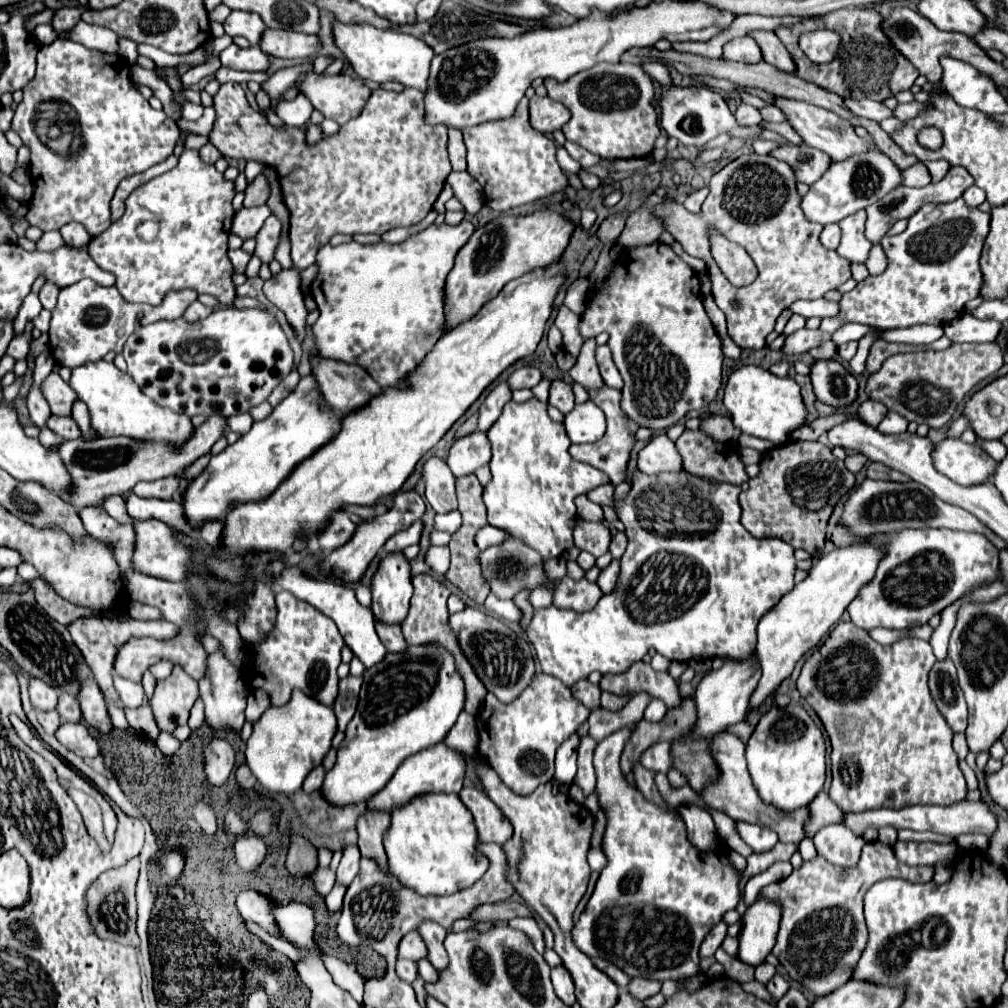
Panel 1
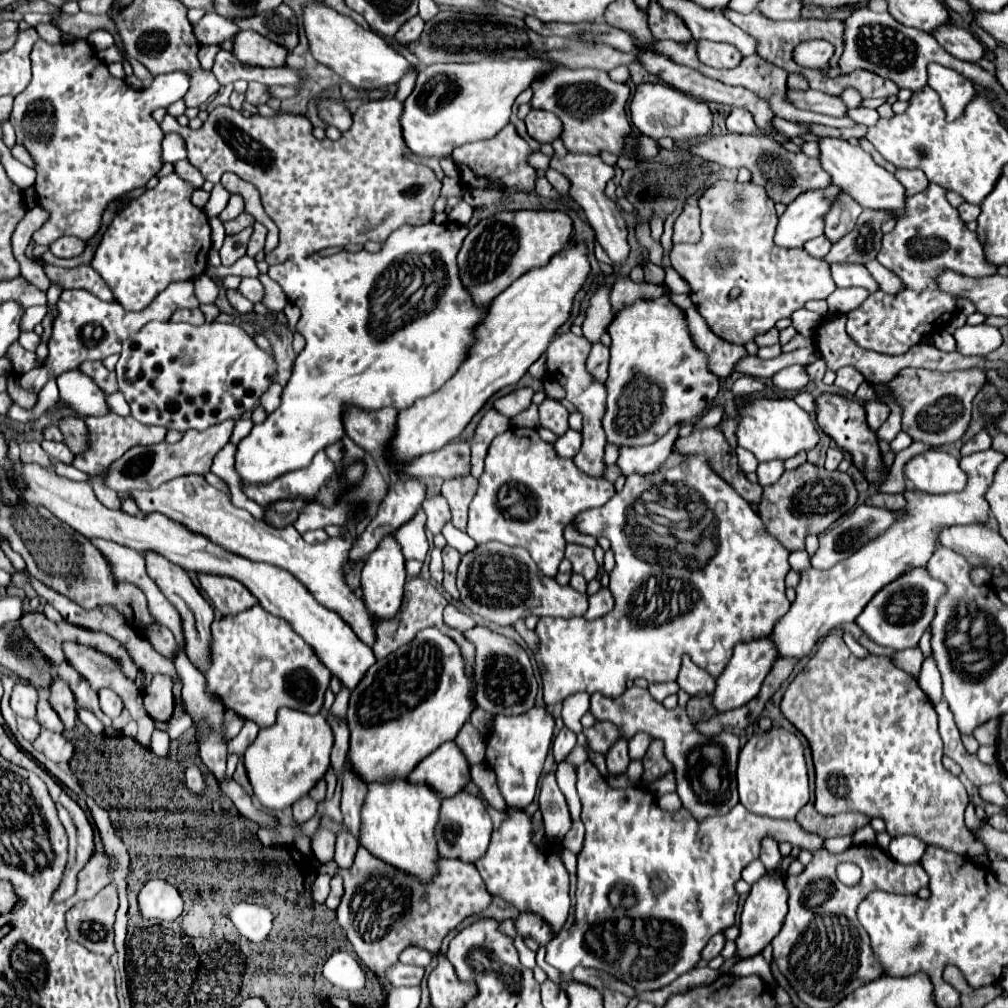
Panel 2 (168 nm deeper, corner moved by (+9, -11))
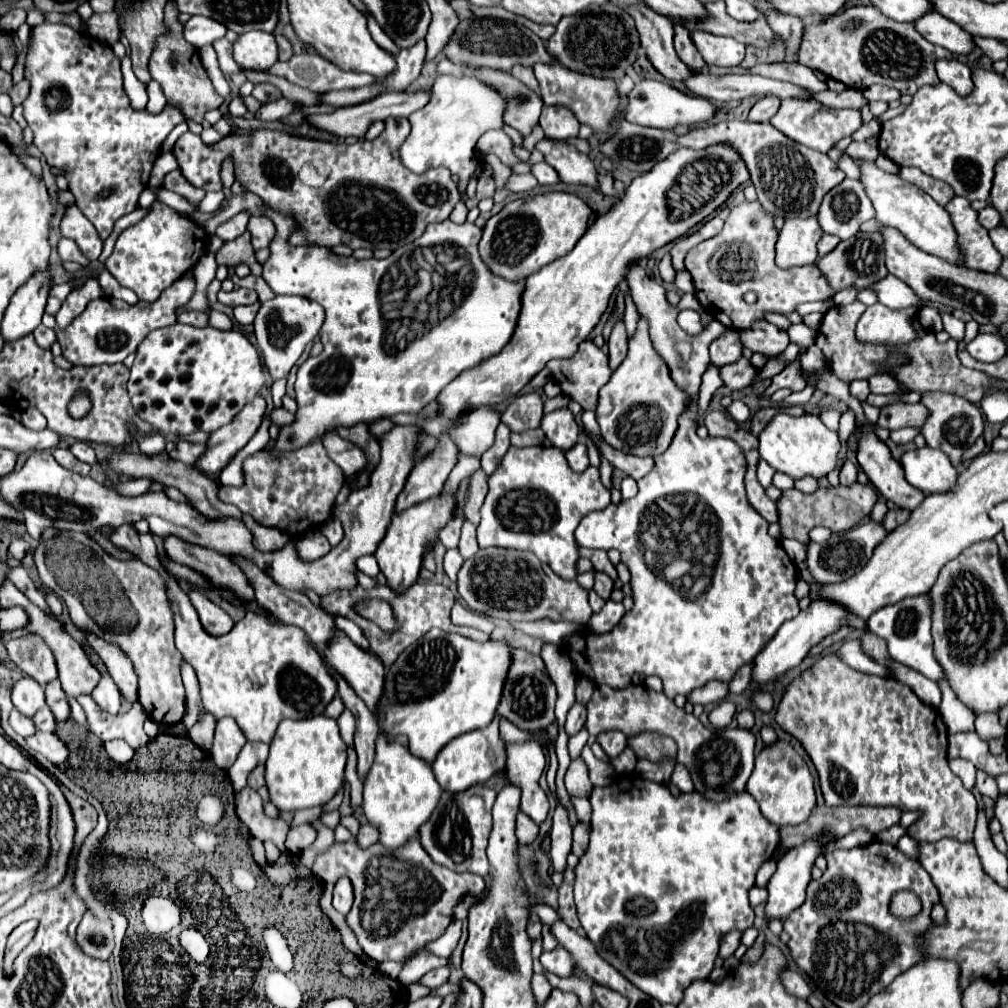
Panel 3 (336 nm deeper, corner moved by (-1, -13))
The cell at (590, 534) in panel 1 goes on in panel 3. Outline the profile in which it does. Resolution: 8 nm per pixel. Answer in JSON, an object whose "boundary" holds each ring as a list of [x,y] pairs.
{"boundary":[[[597,573],[595,575],[595,593],[601,597],[601,599],[605,599],[605,601],[609,601],[609,597],[611,597],[611,591],[613,591],[613,579],[609,577],[609,575],[605,575],[605,573]]]}

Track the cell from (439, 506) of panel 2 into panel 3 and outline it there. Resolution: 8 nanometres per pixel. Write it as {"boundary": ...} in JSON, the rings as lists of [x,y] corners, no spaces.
{"boundary":[[[457,515],[449,521],[449,525],[445,529],[441,529],[441,543],[447,547],[447,549],[457,549],[459,545],[459,535],[461,535],[461,523],[463,523],[463,517]]]}

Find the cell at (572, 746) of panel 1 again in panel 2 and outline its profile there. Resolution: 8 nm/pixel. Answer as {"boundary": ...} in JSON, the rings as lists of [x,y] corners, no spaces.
{"boundary":[[[563,727],[559,731],[559,735],[555,737],[555,741],[553,741],[553,759],[555,759],[555,763],[561,763],[563,759],[567,759],[567,755],[573,751],[575,745],[577,745],[575,733],[569,731],[567,727]]]}

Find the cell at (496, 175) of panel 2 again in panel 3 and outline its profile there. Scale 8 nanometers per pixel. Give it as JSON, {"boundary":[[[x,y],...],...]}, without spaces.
{"boundary":[[[503,129],[487,131],[477,143],[477,151],[479,153],[495,153],[509,167],[519,163],[519,159],[513,155],[513,141],[505,135]]]}

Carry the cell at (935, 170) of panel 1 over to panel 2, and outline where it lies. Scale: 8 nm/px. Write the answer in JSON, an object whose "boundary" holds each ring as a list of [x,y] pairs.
{"boundary":[[[929,183],[925,191],[905,199],[905,211],[897,219],[897,227],[883,237],[877,261],[901,279],[903,291],[897,295],[883,291],[871,293],[857,309],[847,311],[847,333],[857,345],[889,355],[901,355],[923,337],[943,331],[953,317],[959,297],[939,287],[937,277],[943,271],[955,271],[975,279],[995,273],[995,267],[983,257],[977,233],[967,229],[957,209],[945,199],[945,189],[937,183]]]}

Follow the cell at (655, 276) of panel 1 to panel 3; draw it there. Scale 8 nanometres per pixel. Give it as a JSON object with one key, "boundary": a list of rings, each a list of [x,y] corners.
{"boundary":[[[641,319],[635,335],[629,339],[629,353],[625,361],[613,371],[611,379],[599,391],[597,423],[601,437],[615,449],[637,457],[661,455],[677,429],[677,417],[687,405],[687,395],[677,389],[667,373],[667,365],[651,347],[647,337],[647,323]]]}

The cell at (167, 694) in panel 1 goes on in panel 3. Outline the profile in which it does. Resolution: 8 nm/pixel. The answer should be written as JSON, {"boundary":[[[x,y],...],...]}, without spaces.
{"boundary":[[[63,533],[53,539],[41,539],[35,551],[35,563],[43,583],[69,607],[71,621],[83,633],[93,633],[107,643],[119,645],[119,649],[131,659],[139,681],[139,703],[149,719],[157,721],[161,727],[177,725],[185,713],[185,689],[181,681],[183,657],[173,643],[173,611],[161,575],[141,561],[115,561],[115,557],[107,557],[107,553],[103,553],[103,549],[99,549],[99,545],[95,545],[85,533]]]}

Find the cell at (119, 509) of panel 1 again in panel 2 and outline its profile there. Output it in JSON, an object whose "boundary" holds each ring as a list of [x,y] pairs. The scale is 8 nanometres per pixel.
{"boundary":[[[109,413],[105,417],[87,417],[85,419],[85,425],[87,425],[87,431],[89,431],[89,437],[87,437],[87,451],[83,453],[77,453],[75,459],[73,459],[73,467],[89,473],[92,477],[93,491],[96,493],[97,499],[107,508],[120,509],[121,500],[117,493],[113,489],[104,486],[103,483],[103,471],[109,463],[113,463],[113,459],[119,459],[121,453],[125,453],[129,447],[133,445],[149,445],[149,443],[159,443],[165,439],[165,433],[167,429],[163,427],[155,427],[155,425],[143,425],[139,423],[137,419],[133,419],[131,415],[127,417],[121,417],[121,415],[115,415],[115,413]]]}

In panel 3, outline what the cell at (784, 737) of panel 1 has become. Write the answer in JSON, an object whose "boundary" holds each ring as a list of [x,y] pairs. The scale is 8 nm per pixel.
{"boundary":[[[777,741],[773,745],[765,747],[755,757],[755,767],[747,781],[747,791],[757,799],[759,807],[761,807],[761,815],[779,827],[781,825],[799,825],[799,823],[807,821],[811,809],[815,807],[813,777],[805,765],[805,761],[785,741]]]}

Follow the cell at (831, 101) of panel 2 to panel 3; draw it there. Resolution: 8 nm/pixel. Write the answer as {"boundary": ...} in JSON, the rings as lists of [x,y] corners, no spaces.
{"boundary":[[[709,71],[695,73],[683,81],[689,93],[697,97],[705,97],[709,101],[733,101],[733,99],[745,99],[751,95],[765,97],[765,95],[775,95],[779,99],[787,97],[807,97],[803,87],[783,83],[777,79],[767,79],[761,75],[753,73],[743,73],[743,75],[711,75]]]}

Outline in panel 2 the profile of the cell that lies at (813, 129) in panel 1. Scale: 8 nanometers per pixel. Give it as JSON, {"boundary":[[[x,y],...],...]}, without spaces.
{"boundary":[[[821,137],[819,139],[819,153],[821,153],[819,155],[821,167],[831,175],[833,183],[839,185],[849,195],[853,195],[853,199],[861,207],[889,209],[895,213],[895,217],[901,215],[901,211],[905,207],[905,189],[895,179],[895,175],[889,173],[887,169],[883,169],[881,165],[877,165],[867,151],[863,151],[859,145],[851,145],[849,141],[843,141],[843,139]]]}

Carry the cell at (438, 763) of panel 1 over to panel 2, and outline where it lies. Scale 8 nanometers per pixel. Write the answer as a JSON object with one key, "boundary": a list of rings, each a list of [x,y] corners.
{"boundary":[[[453,741],[443,743],[437,751],[425,757],[407,777],[409,783],[427,783],[441,799],[463,791],[471,781],[469,763]]]}

